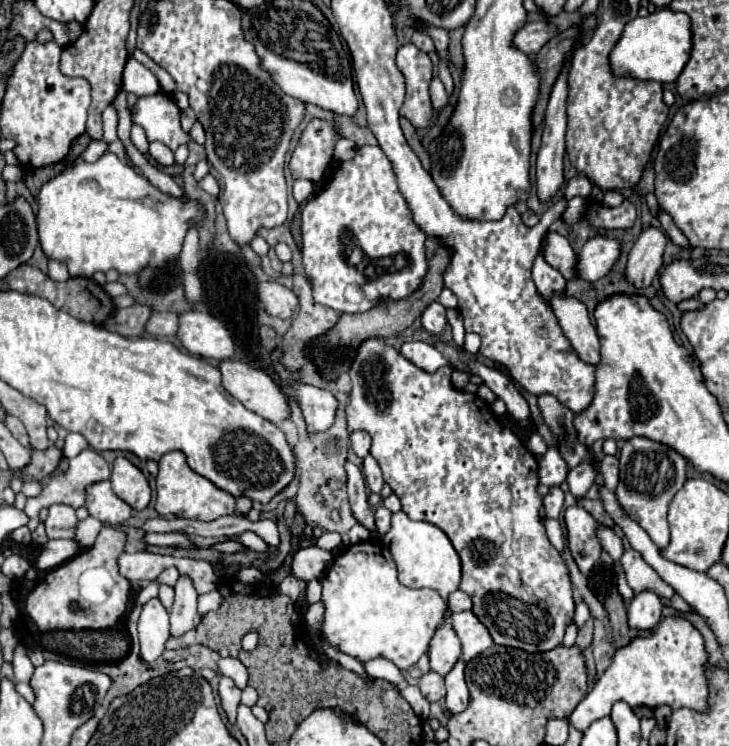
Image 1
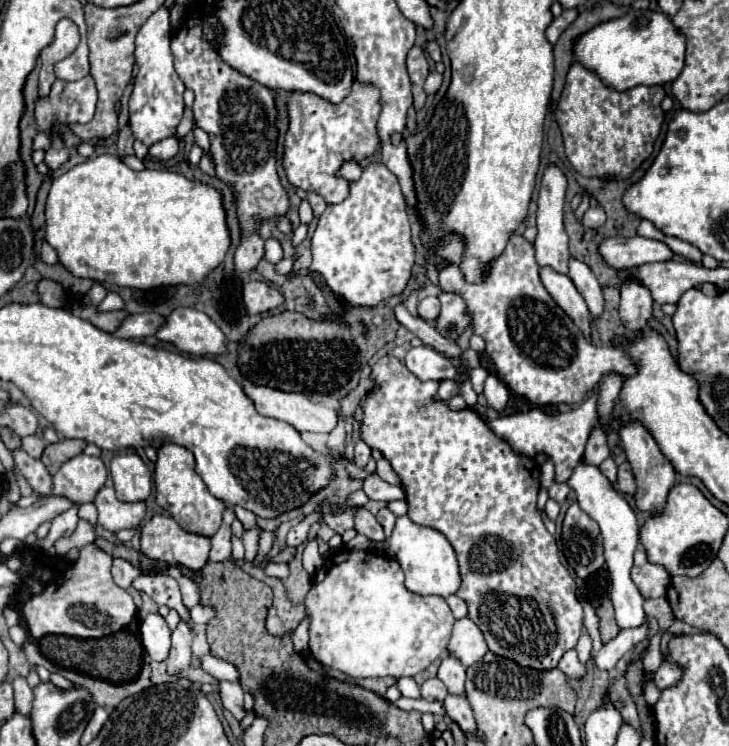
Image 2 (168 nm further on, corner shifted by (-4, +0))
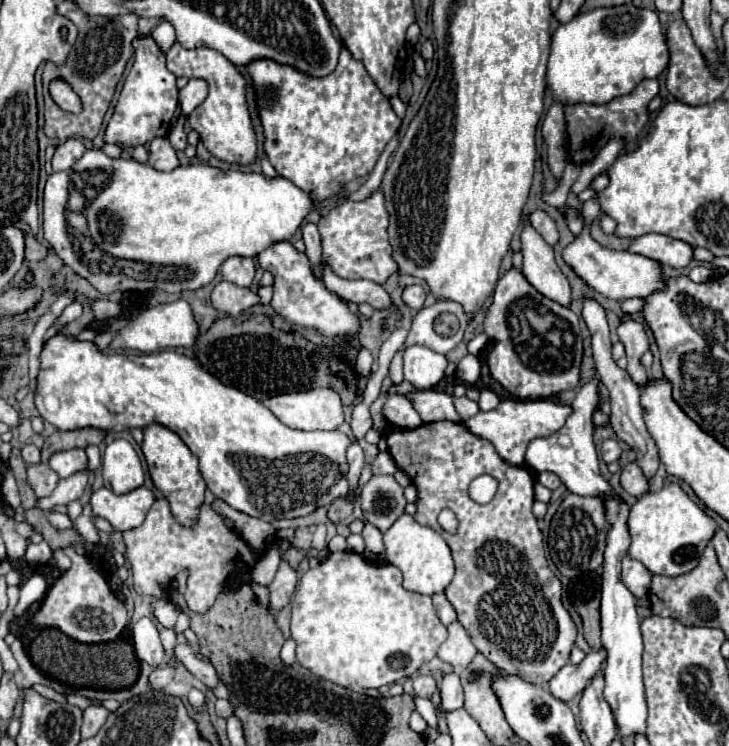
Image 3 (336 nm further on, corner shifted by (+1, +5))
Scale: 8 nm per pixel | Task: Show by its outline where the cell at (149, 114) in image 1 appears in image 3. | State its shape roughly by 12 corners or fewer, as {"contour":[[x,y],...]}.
{"contour":[[152,35],[134,63],[104,141],[166,137],[178,107],[176,75]]}

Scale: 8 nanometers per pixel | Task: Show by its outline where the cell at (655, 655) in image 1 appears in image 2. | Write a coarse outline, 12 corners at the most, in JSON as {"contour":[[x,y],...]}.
{"contour":[[663,660],[653,680],[663,690],[675,686],[681,674],[679,666]]}

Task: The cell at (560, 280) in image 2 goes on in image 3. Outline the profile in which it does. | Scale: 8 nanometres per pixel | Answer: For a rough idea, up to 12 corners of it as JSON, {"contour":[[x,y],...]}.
{"contour":[[526,223],[522,273],[568,307],[572,289],[552,247]]}

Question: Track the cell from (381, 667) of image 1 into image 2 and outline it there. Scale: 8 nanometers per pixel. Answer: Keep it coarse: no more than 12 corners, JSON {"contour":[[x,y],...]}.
{"contour":[[399,678],[397,688],[405,698],[421,698],[413,678]]}

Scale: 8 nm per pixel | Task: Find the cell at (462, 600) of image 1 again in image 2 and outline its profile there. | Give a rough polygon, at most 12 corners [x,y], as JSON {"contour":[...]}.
{"contour":[[447,596],[449,604],[453,616],[465,618],[467,604],[459,596]]}

